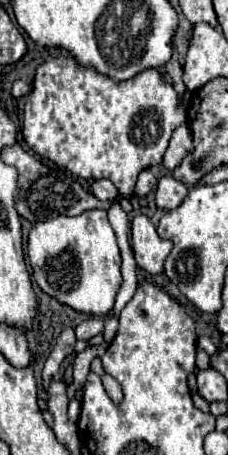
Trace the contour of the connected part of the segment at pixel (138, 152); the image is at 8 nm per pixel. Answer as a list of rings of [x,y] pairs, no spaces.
[[[73,56],[51,58],[37,68],[33,90],[25,98],[21,132],[35,154],[85,180],[107,178],[117,186],[117,200],[107,210],[123,258],[123,284],[113,306],[115,316],[119,316],[137,290],[135,260],[129,246],[129,220],[119,206],[119,200],[133,194],[141,170],[157,166],[163,160],[173,130],[183,122],[185,108],[181,106],[177,92],[155,68],[147,68],[129,80],[115,82],[109,76],[99,74],[93,66],[79,64]]]

